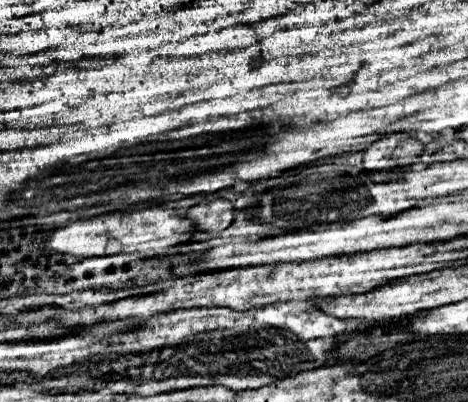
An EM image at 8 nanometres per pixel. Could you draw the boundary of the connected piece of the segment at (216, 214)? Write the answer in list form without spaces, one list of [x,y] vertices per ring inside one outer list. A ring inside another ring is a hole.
[[[214,200],[208,204],[192,206],[186,216],[198,224],[198,230],[208,234],[218,234],[226,230],[234,220],[232,204],[226,200]]]

